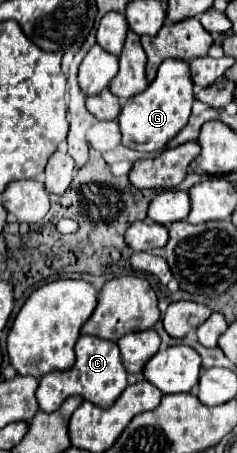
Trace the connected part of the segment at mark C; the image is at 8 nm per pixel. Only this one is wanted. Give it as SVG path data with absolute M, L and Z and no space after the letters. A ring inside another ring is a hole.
M80 335L76 343L76 365L70 371L52 371L50 375L44 375L40 379L36 399L40 409L46 413L56 411L70 395L80 395L98 407L110 407L126 385L126 369L122 365L118 345L94 335Z

